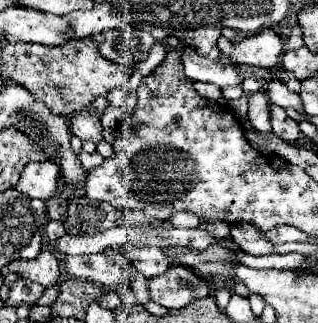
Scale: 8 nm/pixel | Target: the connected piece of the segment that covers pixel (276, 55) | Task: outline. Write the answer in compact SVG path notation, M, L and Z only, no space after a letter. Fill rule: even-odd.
M261 30L255 36L249 36L237 44L227 38L217 40L219 52L235 66L259 66L259 68L275 68L281 60L283 42L273 30Z

